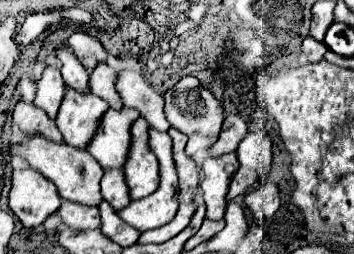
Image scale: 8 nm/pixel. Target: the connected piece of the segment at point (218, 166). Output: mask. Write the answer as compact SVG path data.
M227 153L225 157L207 157L201 169L205 173L205 179L201 183L203 199L207 205L205 217L211 221L221 221L227 205L225 193L229 189L233 173L237 171L237 155Z

